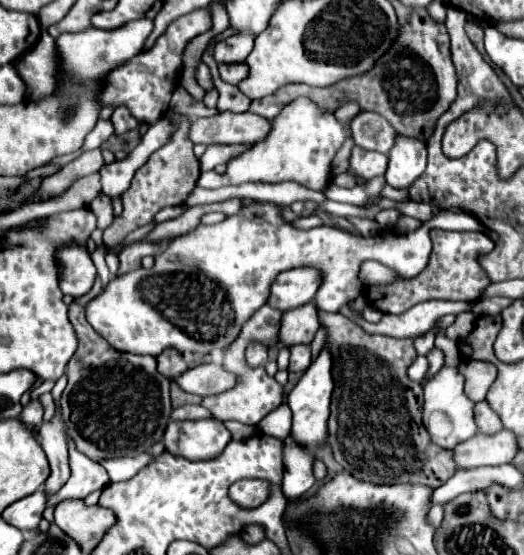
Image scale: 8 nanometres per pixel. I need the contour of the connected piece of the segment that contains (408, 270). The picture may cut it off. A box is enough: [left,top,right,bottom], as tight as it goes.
[86,202,485,356]

